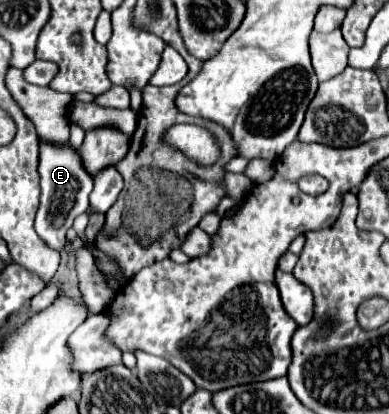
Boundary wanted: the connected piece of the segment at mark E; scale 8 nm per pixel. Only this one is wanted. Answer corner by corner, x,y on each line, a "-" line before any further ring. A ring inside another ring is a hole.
40,143
40,209
36,213
34,229
40,235
40,239
52,247
54,251
62,253
68,245
66,231
72,227
72,221
76,215
88,211
88,195
92,191
92,177
84,171
82,161
78,157
78,151
72,147
56,147
48,143

